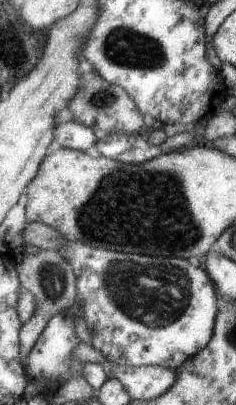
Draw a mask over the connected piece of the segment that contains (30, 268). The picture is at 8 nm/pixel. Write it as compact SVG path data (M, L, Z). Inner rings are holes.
M40 250L38 253L25 251L25 255L16 265L16 271L19 273L21 285L25 290L32 292L39 305L35 315L27 320L20 330L21 355L25 359L45 326L48 325L49 319L60 311L69 310L76 302L78 277L69 260L59 250Z

